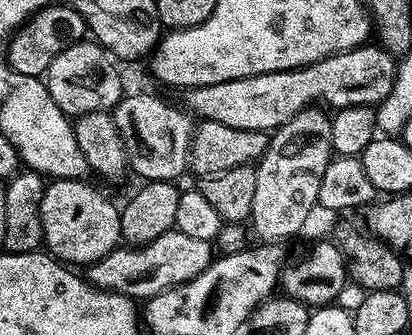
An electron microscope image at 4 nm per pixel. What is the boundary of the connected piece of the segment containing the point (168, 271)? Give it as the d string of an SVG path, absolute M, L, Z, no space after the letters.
M176 230L161 233L149 244L141 247L118 246L111 254L88 265L87 279L96 288L108 292L118 292L130 298L148 298L168 288L179 286L183 282L191 282L215 259L215 248L203 238L191 238L191 234L183 234Z

